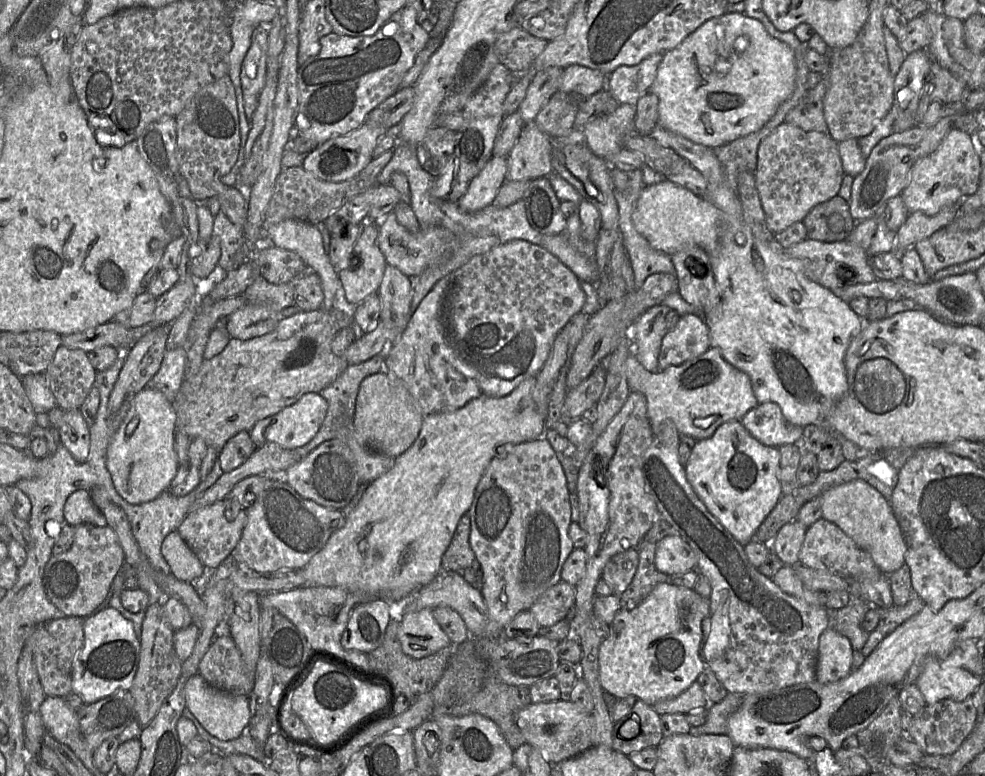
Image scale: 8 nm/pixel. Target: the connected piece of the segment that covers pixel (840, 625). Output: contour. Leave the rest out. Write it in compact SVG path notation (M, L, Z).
M851 595L845 607L829 610L829 626L847 637L854 650L861 650L869 637L869 632L862 628L862 622L871 607L859 596Z

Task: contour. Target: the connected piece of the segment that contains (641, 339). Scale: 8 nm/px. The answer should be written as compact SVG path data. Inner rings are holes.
M663 304L645 310L630 327L632 352L649 372L658 372L658 358L666 335L666 316L672 309Z

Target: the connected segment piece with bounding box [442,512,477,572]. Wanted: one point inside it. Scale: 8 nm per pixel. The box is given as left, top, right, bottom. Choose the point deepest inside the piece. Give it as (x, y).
(459, 555)

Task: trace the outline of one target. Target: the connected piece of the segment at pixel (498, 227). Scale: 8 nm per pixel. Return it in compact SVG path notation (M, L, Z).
M398 141L393 152L392 159L379 174L377 184L390 184L391 175L394 172L403 173L409 184L409 205L419 222L420 228L426 229L432 226L440 226L451 231L458 238L458 248L446 263L430 267L420 276L413 279L414 294L410 306L412 315L439 280L466 264L472 257L484 254L492 248L512 240L525 240L536 245L541 245L543 234L531 227L526 216L523 199L504 208L491 204L477 212L464 212L460 209L458 203L450 202L433 195L433 190L437 185L436 177L429 174L421 166L416 155L415 146Z

